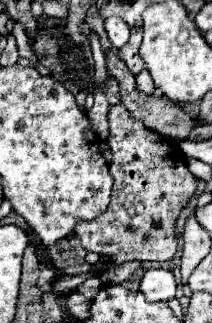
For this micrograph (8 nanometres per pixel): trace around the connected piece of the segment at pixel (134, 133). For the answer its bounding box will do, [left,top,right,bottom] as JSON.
[76,105,196,265]

